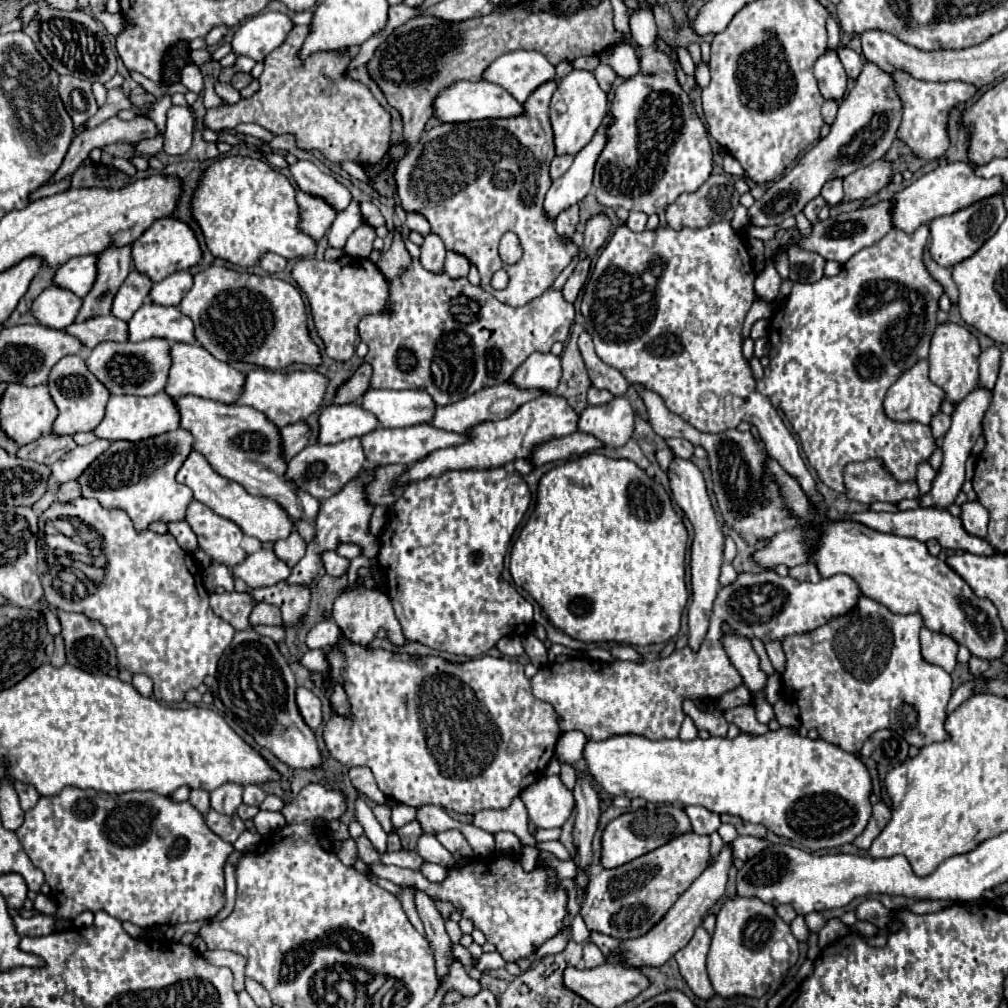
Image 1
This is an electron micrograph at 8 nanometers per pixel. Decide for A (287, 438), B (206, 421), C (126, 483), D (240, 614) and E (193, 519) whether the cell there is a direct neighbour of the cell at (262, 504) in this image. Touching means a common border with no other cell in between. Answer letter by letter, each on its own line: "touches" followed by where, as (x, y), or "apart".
A: apart
B: touches (242, 485)
C: touches (181, 482)
D: apart
E: touches (220, 515)

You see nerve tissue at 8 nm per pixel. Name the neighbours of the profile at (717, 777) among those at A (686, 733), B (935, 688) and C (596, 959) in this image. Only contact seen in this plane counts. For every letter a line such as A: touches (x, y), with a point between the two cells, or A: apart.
A: touches (687, 740)
B: touches (837, 744)
C: apart

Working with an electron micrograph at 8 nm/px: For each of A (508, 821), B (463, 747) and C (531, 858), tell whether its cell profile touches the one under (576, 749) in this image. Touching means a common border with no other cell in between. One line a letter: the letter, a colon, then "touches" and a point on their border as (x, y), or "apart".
A: apart
B: touches (557, 744)
C: apart

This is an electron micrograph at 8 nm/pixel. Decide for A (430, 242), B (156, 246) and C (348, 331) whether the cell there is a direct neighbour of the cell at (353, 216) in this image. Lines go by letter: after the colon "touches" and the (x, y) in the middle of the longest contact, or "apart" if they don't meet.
A: apart
B: apart
C: touches (351, 234)

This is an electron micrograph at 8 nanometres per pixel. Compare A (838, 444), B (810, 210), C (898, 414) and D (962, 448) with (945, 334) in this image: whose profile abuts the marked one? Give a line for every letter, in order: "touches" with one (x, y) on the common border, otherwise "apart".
A: touches (930, 341)
B: apart
C: touches (935, 382)
D: touches (967, 394)

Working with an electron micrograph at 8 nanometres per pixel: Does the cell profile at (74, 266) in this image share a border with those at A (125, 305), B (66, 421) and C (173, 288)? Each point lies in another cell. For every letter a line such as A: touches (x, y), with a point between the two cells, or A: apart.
A: apart
B: apart
C: apart

